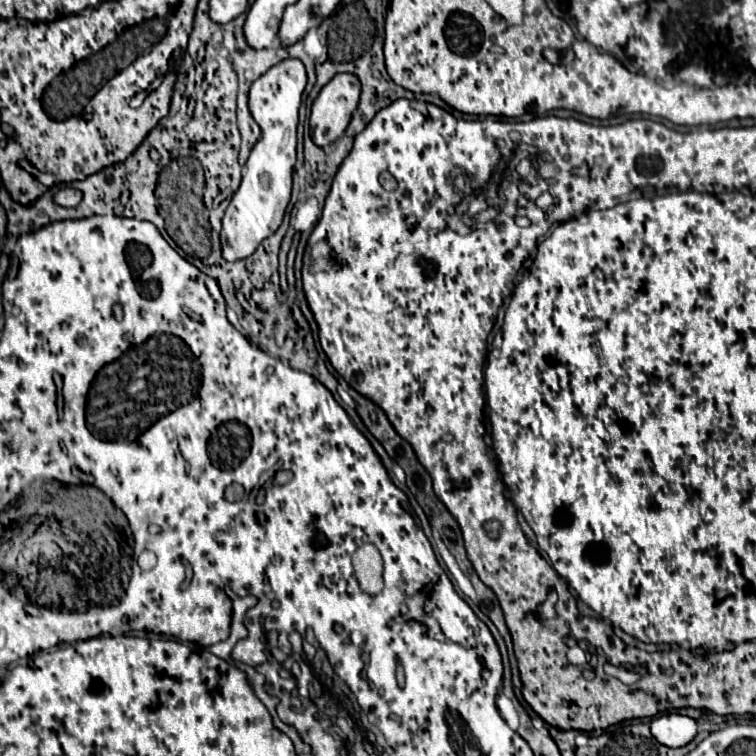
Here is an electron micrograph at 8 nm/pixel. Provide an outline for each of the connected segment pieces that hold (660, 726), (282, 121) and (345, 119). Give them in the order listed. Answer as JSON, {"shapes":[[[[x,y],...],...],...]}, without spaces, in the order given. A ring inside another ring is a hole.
{"shapes":[[[[666,713],[660,717],[654,717],[652,723],[652,735],[658,743],[666,747],[684,747],[696,737],[696,721],[680,715],[680,713]]],[[[284,59],[250,87],[248,109],[254,121],[260,125],[262,137],[254,145],[242,169],[242,183],[222,219],[228,243],[222,245],[222,257],[226,261],[250,257],[258,249],[258,245],[266,237],[270,237],[282,223],[292,189],[292,167],[296,161],[296,125],[304,87],[306,71],[298,59]]],[[[336,75],[332,83],[324,85],[314,99],[310,113],[312,141],[326,147],[340,139],[352,119],[360,99],[360,81],[356,75]]]]}

